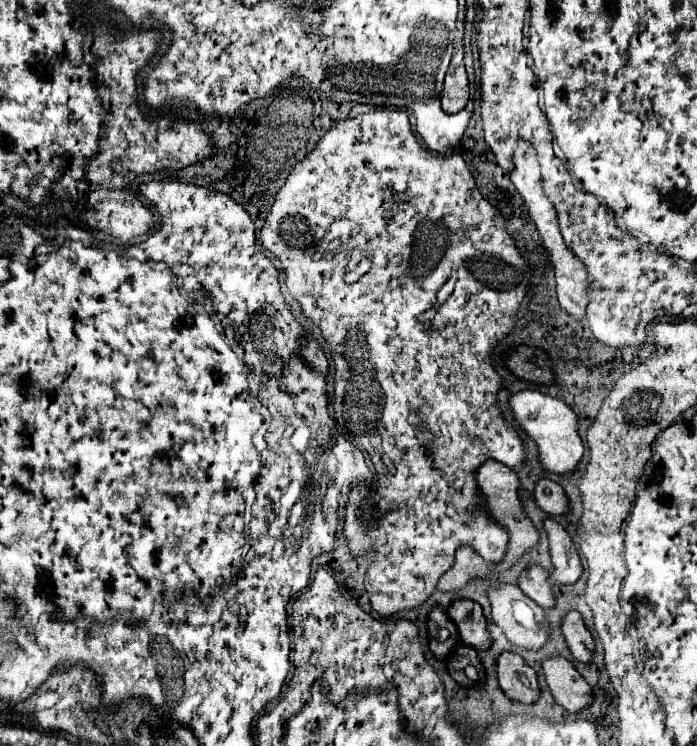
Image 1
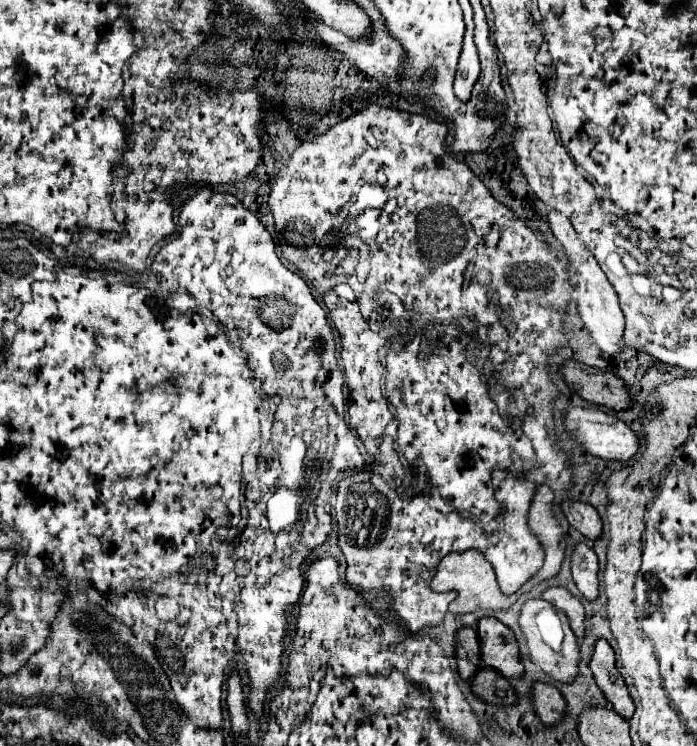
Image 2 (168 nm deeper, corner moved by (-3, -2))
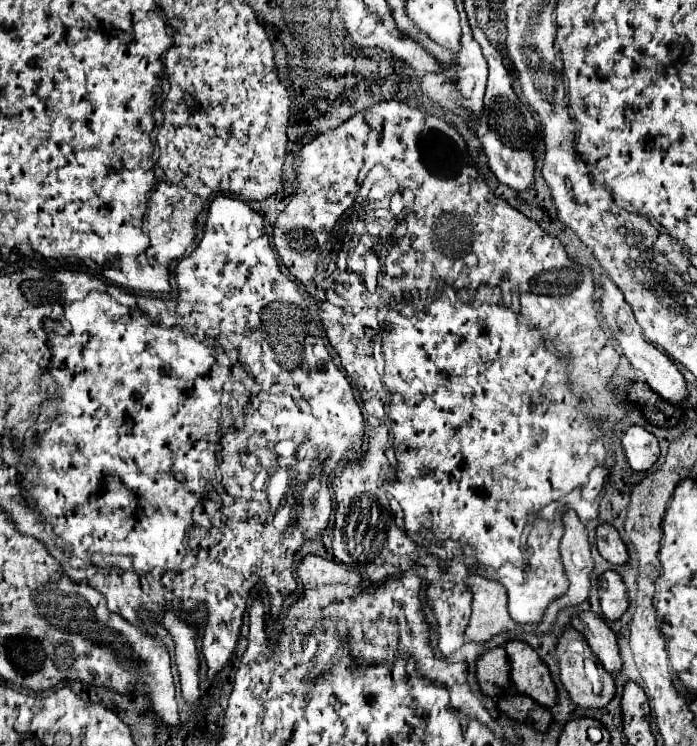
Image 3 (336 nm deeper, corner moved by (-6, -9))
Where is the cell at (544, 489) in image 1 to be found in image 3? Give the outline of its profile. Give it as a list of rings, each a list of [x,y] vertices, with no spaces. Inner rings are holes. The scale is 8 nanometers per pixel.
[[[599,524],[595,530],[597,550],[611,564],[627,562],[627,548],[619,538],[619,532],[611,524]]]

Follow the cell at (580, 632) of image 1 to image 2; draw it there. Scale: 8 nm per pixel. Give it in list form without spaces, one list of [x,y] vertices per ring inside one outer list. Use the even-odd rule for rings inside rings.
[[[600,639],[594,647],[594,655],[590,661],[590,669],[594,671],[596,683],[602,689],[602,693],[606,695],[608,703],[612,705],[612,709],[624,717],[624,719],[632,719],[636,705],[628,693],[626,681],[620,677],[618,669],[616,669],[616,655],[614,649]]]

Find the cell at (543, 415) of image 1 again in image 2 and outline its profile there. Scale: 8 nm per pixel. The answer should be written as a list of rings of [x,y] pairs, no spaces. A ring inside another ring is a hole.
[[[572,407],[566,415],[566,429],[574,435],[574,439],[578,443],[584,445],[586,453],[602,457],[602,459],[614,459],[614,461],[628,461],[636,455],[638,451],[638,435],[618,417],[608,415],[604,411],[598,409],[580,409],[580,407]]]

